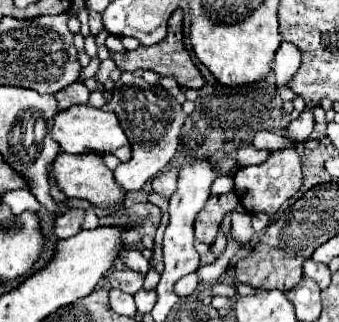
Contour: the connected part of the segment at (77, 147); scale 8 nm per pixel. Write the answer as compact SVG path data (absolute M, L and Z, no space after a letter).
M74 105L66 111L60 111L54 117L52 135L64 153L76 153L78 155L78 153L94 151L100 155L112 153L120 161L130 159L130 143L126 141L126 135L122 133L120 121L118 121L118 117L114 117L112 111L106 111L106 109L96 109L90 105Z

